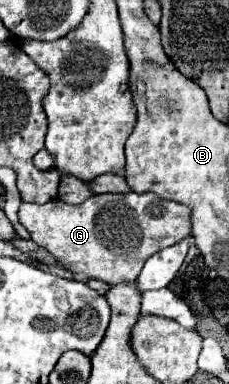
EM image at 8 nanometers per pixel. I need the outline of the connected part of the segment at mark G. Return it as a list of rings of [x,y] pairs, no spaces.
[[[133,191],[123,195],[91,195],[81,205],[69,205],[69,203],[63,203],[61,199],[49,201],[45,205],[21,203],[19,221],[31,233],[31,239],[39,247],[47,249],[57,259],[57,263],[61,263],[65,269],[73,273],[83,273],[87,277],[105,281],[109,285],[135,281],[139,275],[139,269],[145,265],[145,261],[151,255],[191,235],[191,209],[187,205],[161,199],[155,193],[139,195]]]

